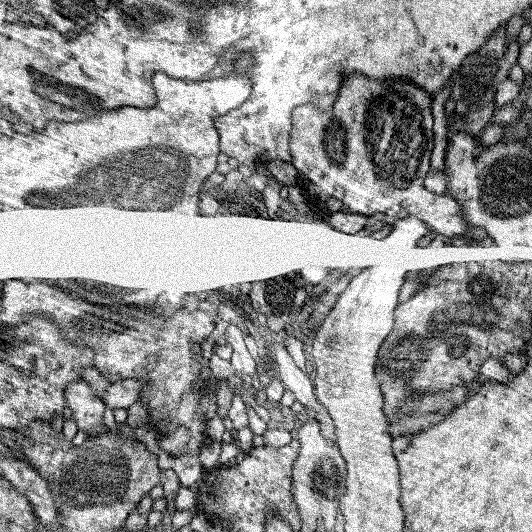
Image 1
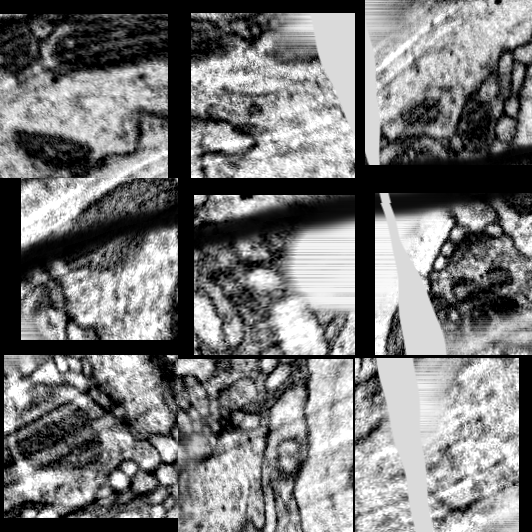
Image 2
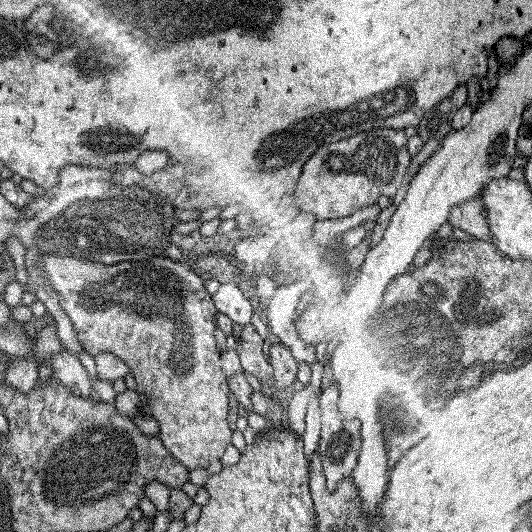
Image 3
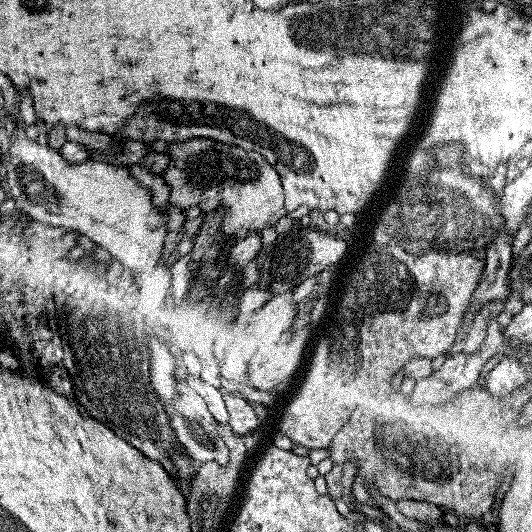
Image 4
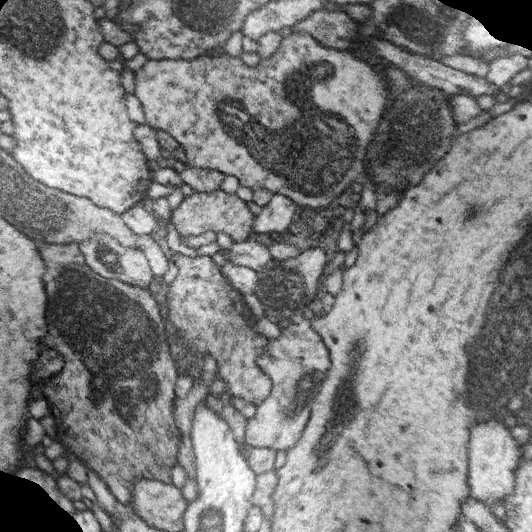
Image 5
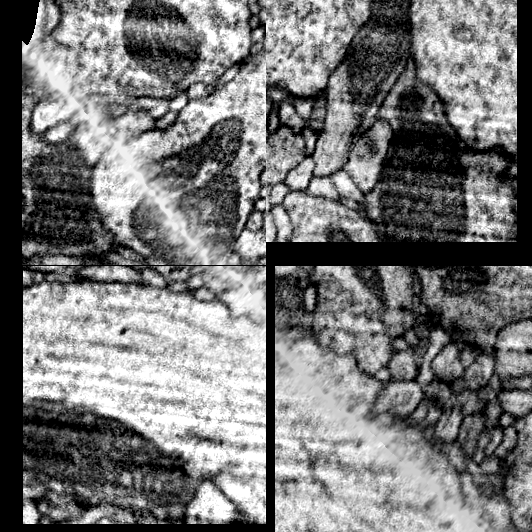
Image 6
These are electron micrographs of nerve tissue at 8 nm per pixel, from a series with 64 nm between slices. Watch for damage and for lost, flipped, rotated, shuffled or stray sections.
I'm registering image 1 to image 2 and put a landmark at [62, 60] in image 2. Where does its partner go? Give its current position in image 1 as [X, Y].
[110, 25]

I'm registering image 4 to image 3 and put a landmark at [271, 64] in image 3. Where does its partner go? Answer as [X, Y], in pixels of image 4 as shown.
[290, 73]

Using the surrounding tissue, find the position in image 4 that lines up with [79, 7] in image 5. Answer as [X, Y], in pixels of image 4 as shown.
[343, 530]

